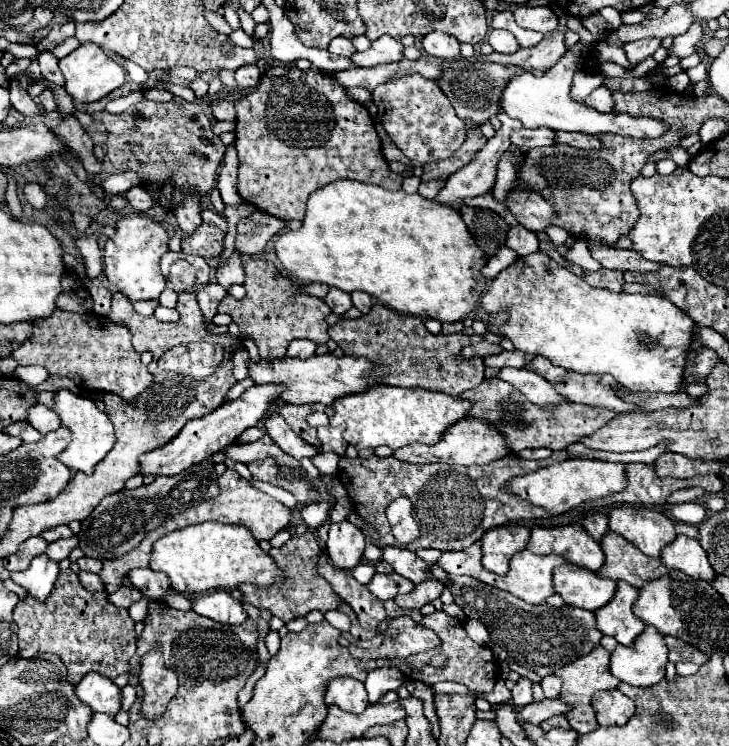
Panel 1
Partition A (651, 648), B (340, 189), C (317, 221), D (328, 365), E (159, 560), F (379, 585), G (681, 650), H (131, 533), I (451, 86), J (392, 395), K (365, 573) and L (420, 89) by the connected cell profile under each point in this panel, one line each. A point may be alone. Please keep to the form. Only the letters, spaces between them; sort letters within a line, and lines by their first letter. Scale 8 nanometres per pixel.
A
B C
D
E
F
G
H
I
J
K
L

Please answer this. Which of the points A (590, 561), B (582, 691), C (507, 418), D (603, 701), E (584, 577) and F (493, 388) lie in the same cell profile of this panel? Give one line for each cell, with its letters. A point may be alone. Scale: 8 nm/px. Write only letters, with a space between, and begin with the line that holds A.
A
B
C F
D
E

